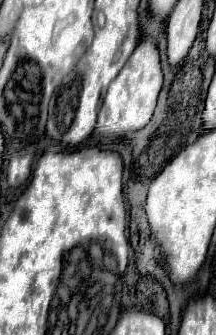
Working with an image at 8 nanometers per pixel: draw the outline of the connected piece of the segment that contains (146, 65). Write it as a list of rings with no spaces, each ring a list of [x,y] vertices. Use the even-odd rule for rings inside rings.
[[[145,35],[135,47],[125,67],[119,71],[119,75],[109,85],[103,97],[103,105],[99,111],[95,131],[99,135],[123,135],[123,133],[143,129],[155,111],[161,85],[163,85],[163,73],[161,73],[159,49],[157,49],[157,43],[149,35]]]

